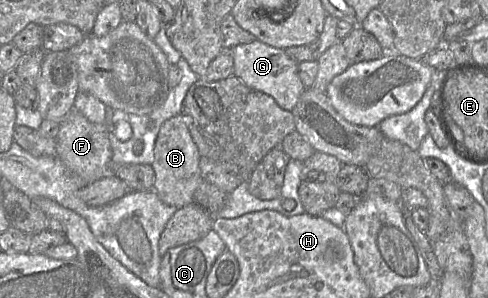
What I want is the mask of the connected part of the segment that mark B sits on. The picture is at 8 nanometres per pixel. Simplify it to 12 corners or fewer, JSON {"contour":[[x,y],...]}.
{"contour":[[181,114],[155,143],[153,190],[176,208],[194,203],[198,148]]}

